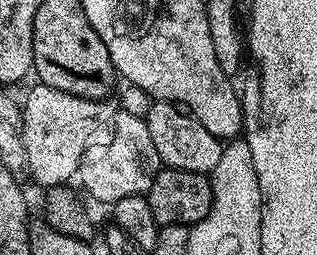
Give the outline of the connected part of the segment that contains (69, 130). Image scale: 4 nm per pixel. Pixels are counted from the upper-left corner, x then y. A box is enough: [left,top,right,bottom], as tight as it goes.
[22,83,112,187]

